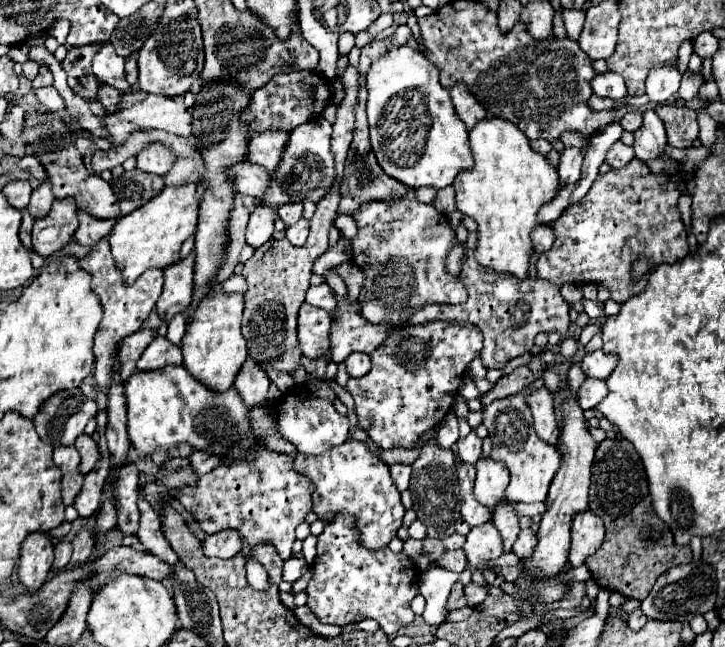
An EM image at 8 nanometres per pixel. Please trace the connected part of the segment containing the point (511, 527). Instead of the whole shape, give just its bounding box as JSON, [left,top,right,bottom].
[491,501,519,553]

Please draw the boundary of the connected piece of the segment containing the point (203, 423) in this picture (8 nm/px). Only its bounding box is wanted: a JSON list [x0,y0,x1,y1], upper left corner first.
[125,365,257,461]

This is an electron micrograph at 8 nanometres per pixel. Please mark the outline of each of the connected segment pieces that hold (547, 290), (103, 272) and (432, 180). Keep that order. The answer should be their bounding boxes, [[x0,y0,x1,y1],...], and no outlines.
[[407,231,569,369],[79,239,163,391],[367,45,473,189]]

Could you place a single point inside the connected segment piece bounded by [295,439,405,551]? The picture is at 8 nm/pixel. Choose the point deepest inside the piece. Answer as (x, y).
(348, 478)

